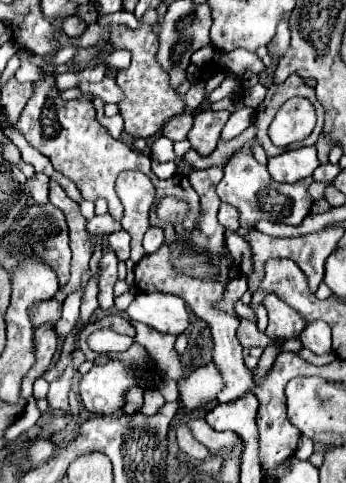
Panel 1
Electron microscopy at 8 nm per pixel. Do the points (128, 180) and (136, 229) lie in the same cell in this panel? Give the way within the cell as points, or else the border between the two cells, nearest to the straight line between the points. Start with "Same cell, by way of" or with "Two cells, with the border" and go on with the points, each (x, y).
Same cell, by way of (131, 204)

